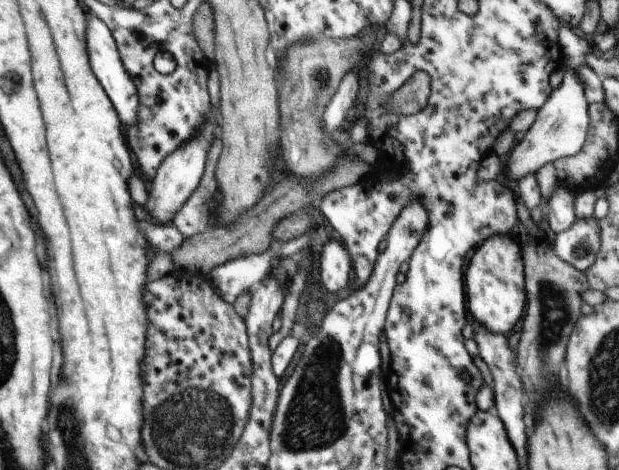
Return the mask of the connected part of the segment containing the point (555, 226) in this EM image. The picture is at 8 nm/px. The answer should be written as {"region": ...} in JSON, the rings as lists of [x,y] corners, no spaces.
{"region":[[[558,183],[547,199],[547,223],[555,235],[565,231],[575,220],[573,200],[575,195]]]}

